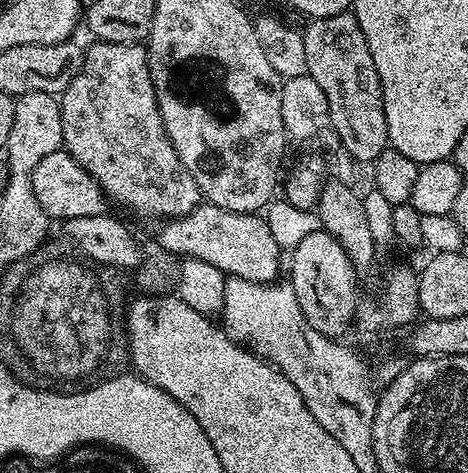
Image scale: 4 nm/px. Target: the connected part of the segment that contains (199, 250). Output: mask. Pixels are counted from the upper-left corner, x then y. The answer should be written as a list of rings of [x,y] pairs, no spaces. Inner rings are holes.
[[[202,203],[185,217],[173,217],[165,220],[161,225],[164,226],[157,231],[156,241],[160,244],[157,246],[165,253],[174,253],[181,259],[210,263],[210,267],[218,267],[218,271],[222,271],[228,277],[246,279],[263,285],[267,285],[281,276],[280,256],[282,256],[282,250],[274,241],[270,227],[257,214],[226,211],[217,205]]]

